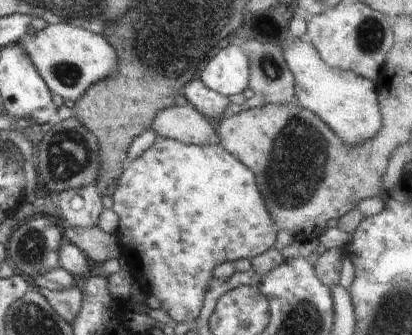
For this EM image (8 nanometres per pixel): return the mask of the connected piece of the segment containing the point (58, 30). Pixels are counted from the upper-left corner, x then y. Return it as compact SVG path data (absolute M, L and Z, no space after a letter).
M60 22L36 30L27 40L16 41L32 61L52 95L77 101L90 85L109 78L117 70L117 56L112 45L91 30Z

